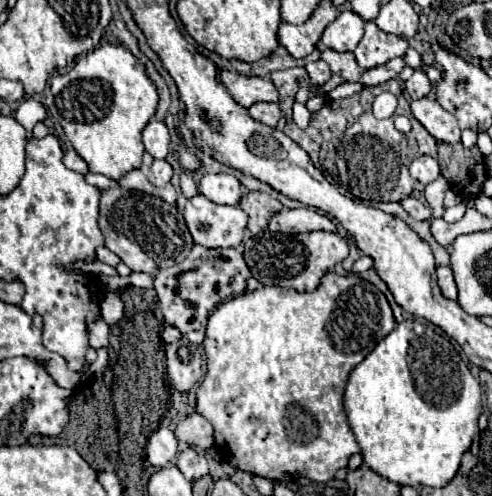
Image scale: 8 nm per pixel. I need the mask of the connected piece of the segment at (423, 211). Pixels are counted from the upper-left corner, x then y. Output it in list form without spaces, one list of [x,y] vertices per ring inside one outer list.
[[[409,196],[407,200],[403,200],[401,206],[403,206],[403,208],[407,210],[407,214],[413,216],[415,220],[431,220],[431,218],[433,218],[431,212],[429,212],[429,206],[427,206],[425,202],[413,198],[413,196]]]

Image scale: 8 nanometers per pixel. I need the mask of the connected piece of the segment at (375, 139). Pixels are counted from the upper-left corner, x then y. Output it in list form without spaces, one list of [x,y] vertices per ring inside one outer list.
[[[389,80],[385,84],[379,84],[375,88],[365,88],[357,94],[351,96],[351,104],[355,108],[361,108],[361,116],[357,116],[357,120],[353,120],[353,124],[349,124],[349,128],[345,128],[345,136],[341,140],[343,148],[345,148],[345,158],[347,158],[347,166],[349,166],[349,186],[353,196],[367,200],[367,202],[401,202],[403,198],[407,198],[413,192],[413,180],[409,176],[409,168],[405,166],[405,152],[409,148],[405,148],[403,144],[407,142],[407,136],[401,134],[399,130],[395,130],[393,126],[393,118],[387,120],[377,120],[371,112],[371,104],[373,98],[381,92],[391,92],[399,98],[399,106],[397,106],[397,114],[405,114],[411,118],[413,128],[423,128],[409,110],[409,102],[401,96],[401,84],[397,80]]]

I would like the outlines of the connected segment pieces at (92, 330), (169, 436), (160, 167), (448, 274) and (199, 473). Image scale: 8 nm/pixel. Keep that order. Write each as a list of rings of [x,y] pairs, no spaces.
[[[95,316],[93,320],[87,320],[87,336],[89,344],[97,350],[101,346],[109,346],[109,326],[101,316]]]
[[[161,426],[147,442],[147,460],[155,468],[165,468],[177,456],[177,438],[169,426]]]
[[[153,160],[149,172],[147,172],[147,178],[153,186],[157,188],[163,188],[165,184],[171,182],[171,176],[173,176],[173,168],[169,166],[169,162],[165,160]]]
[[[439,266],[437,268],[437,282],[439,282],[439,288],[441,288],[445,298],[457,300],[457,284],[455,284],[451,266]]]
[[[187,448],[187,450],[183,450],[181,454],[179,454],[179,458],[177,458],[177,468],[183,472],[183,476],[187,478],[187,480],[197,480],[197,478],[203,478],[203,476],[207,476],[207,470],[209,470],[209,466],[207,466],[207,458],[201,454],[201,452],[197,452],[197,450],[193,450],[193,448]]]

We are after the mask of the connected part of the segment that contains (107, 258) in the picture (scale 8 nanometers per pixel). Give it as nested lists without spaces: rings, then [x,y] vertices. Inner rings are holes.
[[[99,246],[95,254],[97,254],[97,260],[99,260],[99,262],[105,262],[105,264],[109,264],[109,266],[117,266],[117,264],[121,262],[121,260],[119,260],[109,248],[105,248],[105,246]]]

